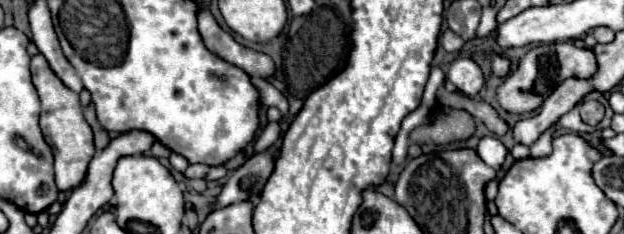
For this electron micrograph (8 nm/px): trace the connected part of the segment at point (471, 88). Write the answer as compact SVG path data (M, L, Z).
M458 58L450 64L448 76L446 76L462 94L476 96L484 86L484 74L482 68L472 58Z

